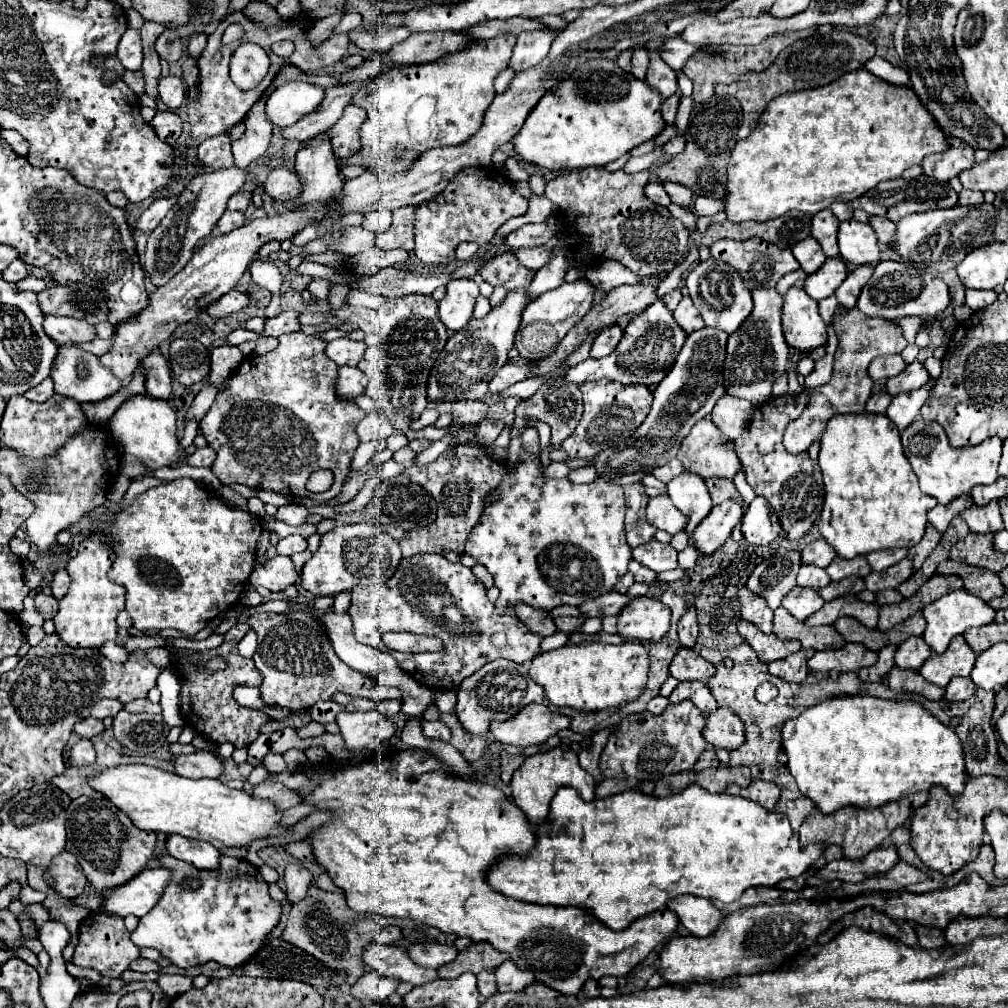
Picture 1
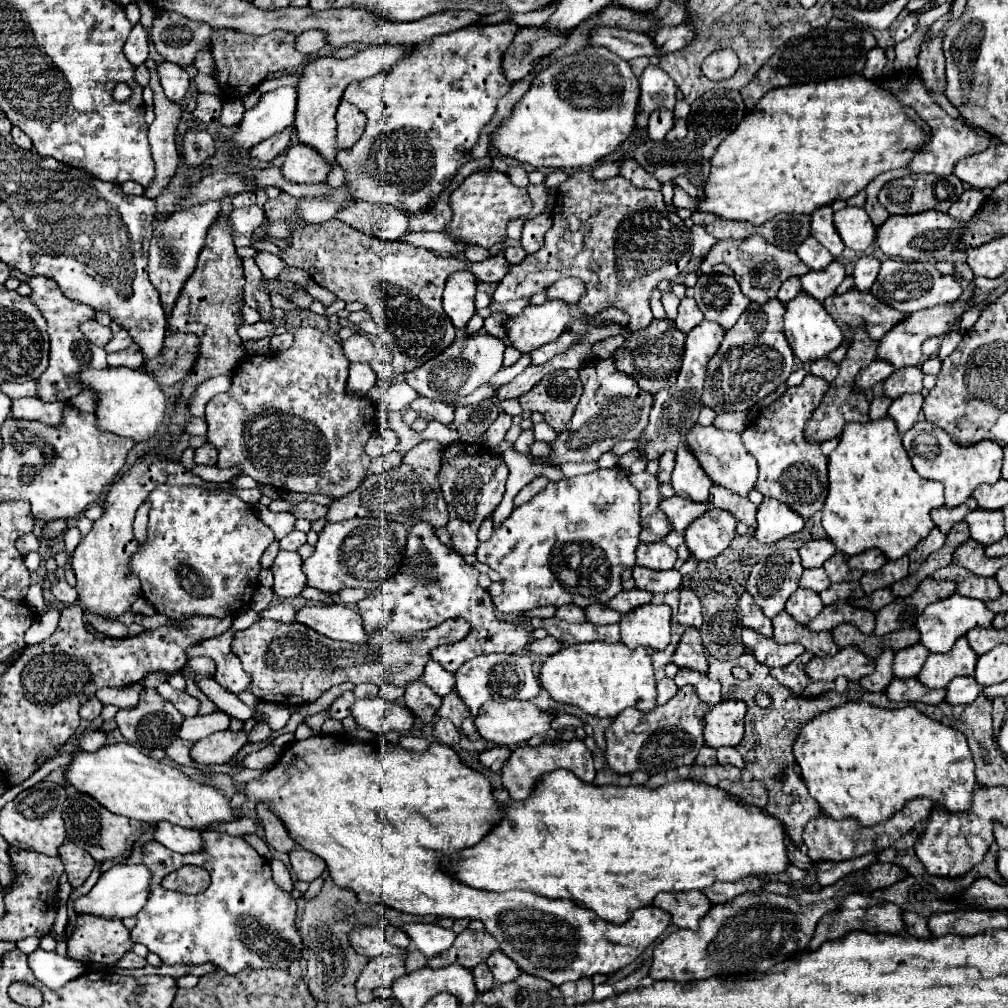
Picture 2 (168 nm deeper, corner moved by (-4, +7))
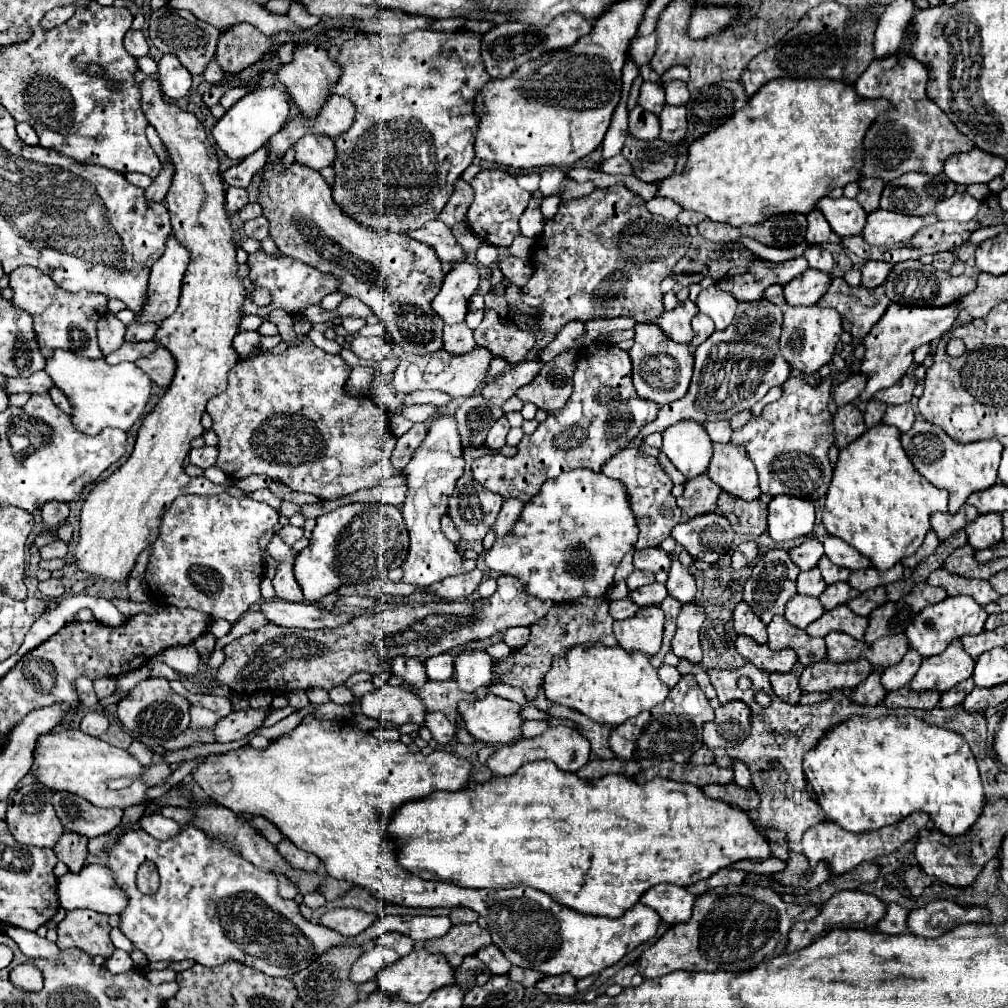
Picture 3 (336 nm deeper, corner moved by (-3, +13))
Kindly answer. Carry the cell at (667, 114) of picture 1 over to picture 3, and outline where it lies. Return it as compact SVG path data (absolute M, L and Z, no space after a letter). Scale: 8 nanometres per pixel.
M635 106L629 110L629 126L627 134L631 134L637 140L651 142L659 136L659 118L655 114L647 114L641 106Z

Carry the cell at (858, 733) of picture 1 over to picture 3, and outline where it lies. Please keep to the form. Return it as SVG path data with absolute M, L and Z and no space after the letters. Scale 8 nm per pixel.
M887 716L887 718L875 718L875 720L869 720L869 718L851 718L851 722L843 722L843 726L833 726L819 740L819 746L815 746L815 750L809 750L805 754L803 768L805 768L807 782L811 784L813 792L817 794L817 802L823 808L825 816L829 820L833 820L835 824L839 824L841 828L849 830L849 832L871 832L871 830L879 830L883 826L891 826L891 824L901 822L903 818L911 816L913 812L925 812L925 814L931 816L933 826L939 832L943 832L945 836L963 836L977 822L977 818L981 816L983 806L985 806L985 794L983 794L983 784L981 784L981 778L979 778L977 762L975 762L975 758L973 758L967 742L965 742L965 738L959 738L959 734L951 734L949 730L943 730L939 726L929 726L923 720L917 720L915 716L903 716L903 718L899 718L899 716Z

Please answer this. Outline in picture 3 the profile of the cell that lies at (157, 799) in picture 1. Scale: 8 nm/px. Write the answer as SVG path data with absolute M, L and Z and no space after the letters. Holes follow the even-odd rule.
M69 728L53 730L49 734L39 736L33 752L33 766L31 766L31 774L37 778L37 782L47 786L49 790L77 794L101 808L113 808L113 806L129 808L139 804L147 792L147 786L143 786L139 778L139 770L143 770L143 766L127 750L115 748L99 738L87 736L81 730L69 730ZM123 776L135 778L135 782L123 790L107 788L107 780L123 778Z

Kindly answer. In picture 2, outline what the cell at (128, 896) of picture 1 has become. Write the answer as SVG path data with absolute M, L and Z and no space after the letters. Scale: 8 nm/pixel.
M116 864L108 872L104 872L96 886L82 898L74 902L74 910L78 914L98 914L108 918L128 918L136 916L148 902L150 894L150 870L144 864Z

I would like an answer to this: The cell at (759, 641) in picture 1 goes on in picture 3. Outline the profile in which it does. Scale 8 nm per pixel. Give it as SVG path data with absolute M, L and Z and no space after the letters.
M739 636L735 640L735 648L745 660L749 660L751 664L755 664L759 670L765 670L765 672L787 674L793 670L793 666L797 662L793 650L773 652L765 644L759 646L757 642L751 642L751 638L743 638L743 636Z

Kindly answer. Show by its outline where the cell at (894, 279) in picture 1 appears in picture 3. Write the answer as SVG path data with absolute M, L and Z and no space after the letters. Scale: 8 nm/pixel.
M907 260L893 266L885 288L891 302L907 302L909 306L949 306L959 302L965 294L973 292L977 288L977 280L969 276L951 276L949 272L933 270L931 264L923 266L917 260Z

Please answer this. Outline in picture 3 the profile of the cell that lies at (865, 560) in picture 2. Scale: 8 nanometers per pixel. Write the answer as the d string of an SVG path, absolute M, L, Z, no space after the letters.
M827 536L823 546L825 546L825 556L833 564L837 564L841 568L861 570L861 568L869 568L871 566L871 562L867 562L867 558L857 554L857 550L851 550L851 546L847 546L843 540L839 540L835 536Z

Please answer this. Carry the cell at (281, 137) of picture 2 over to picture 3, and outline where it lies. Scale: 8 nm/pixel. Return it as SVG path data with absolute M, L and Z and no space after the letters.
M259 148L255 154L247 156L245 160L241 160L239 164L235 164L233 168L229 168L223 174L223 182L229 186L237 186L237 188L247 188L251 184L251 178L259 172L259 168L265 164L267 156L265 156L265 148Z

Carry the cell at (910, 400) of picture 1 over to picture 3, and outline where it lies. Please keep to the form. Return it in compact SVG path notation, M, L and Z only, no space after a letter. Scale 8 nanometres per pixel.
M909 402L903 406L889 406L883 416L883 424L895 426L901 432L907 432L913 426L913 422L915 422L915 414L913 414L913 408Z

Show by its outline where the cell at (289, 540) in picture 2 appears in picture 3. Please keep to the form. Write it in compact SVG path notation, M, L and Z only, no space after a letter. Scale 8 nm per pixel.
M287 524L287 526L283 526L277 534L281 536L281 540L283 540L287 546L293 546L299 538L303 538L303 528L295 528L295 526Z

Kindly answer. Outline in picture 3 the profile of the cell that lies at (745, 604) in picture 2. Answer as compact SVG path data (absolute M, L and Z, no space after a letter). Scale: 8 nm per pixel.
M739 602L735 606L733 628L735 628L737 634L749 636L759 644L767 642L767 628L759 622L759 618L755 618L755 614L751 614L751 610L749 610L749 606L745 602Z

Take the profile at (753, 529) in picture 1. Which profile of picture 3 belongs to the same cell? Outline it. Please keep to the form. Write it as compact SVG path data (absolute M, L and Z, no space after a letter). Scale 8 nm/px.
M775 496L769 504L771 540L795 540L811 534L815 524L815 508L811 500L795 496Z

